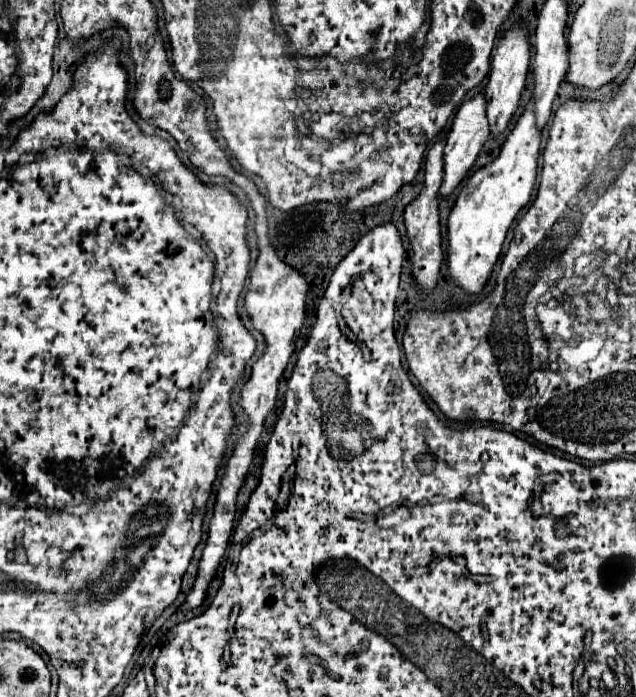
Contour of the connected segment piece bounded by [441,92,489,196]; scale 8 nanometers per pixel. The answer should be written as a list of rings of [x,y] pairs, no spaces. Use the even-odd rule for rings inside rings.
[[[479,92],[473,98],[469,98],[467,102],[463,102],[453,118],[453,126],[447,138],[447,146],[443,152],[443,160],[445,160],[445,178],[443,178],[443,186],[441,186],[441,196],[447,196],[453,192],[453,188],[465,178],[465,174],[469,172],[469,168],[475,164],[477,154],[481,150],[481,146],[485,144],[485,140],[489,138],[489,122],[485,116],[485,94]]]

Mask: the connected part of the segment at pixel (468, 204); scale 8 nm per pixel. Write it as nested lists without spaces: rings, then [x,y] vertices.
[[[527,102],[521,118],[505,138],[499,156],[483,168],[477,168],[463,184],[455,206],[449,214],[449,272],[451,278],[469,294],[481,292],[485,286],[499,252],[503,248],[509,226],[521,208],[531,200],[537,176],[537,160],[541,146],[541,130],[535,120],[535,102]]]

